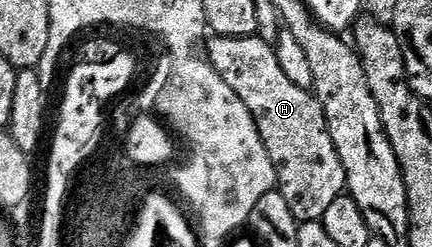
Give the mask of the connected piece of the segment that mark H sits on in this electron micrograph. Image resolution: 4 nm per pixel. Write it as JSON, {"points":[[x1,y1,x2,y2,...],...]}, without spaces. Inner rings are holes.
{"points":[[213,36,207,42,209,62,231,84,235,96,247,104,259,136,271,156,277,177,276,189,297,218,298,223,320,222,328,206,346,193,345,169,331,140,329,125,317,95,291,84,279,64,272,41,251,38]]}

